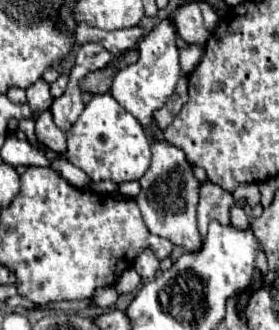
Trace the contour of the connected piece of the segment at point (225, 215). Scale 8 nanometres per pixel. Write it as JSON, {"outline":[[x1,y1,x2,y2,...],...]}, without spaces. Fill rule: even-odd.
{"outline":[[209,180,199,182,199,206,197,206,197,224,199,224,199,234,205,240,207,236,207,226,209,222,219,222,223,226,229,224,229,210,231,206,245,206,243,200,235,200,231,192,211,184]]}

